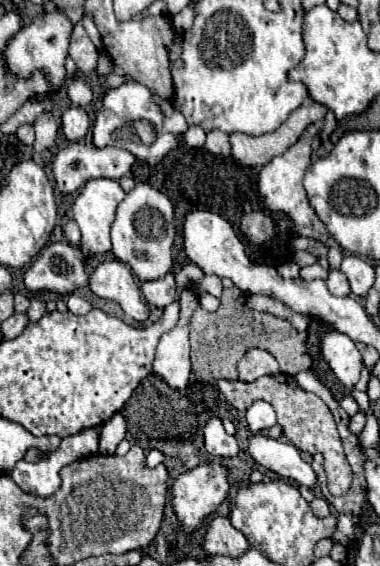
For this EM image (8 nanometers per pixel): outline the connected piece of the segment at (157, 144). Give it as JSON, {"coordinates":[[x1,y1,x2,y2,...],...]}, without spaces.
{"coordinates":[[136,81,122,83,120,87,106,91,104,101,102,101,102,109,94,119,92,143,98,149,102,149,102,147,126,149,136,159,146,161,150,165,156,165,168,151,172,151,178,145,174,135,162,131,162,119,164,119,164,113,152,101,152,93,146,85,136,83]]}

